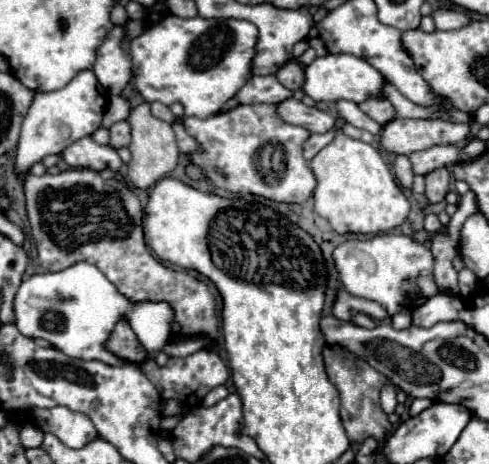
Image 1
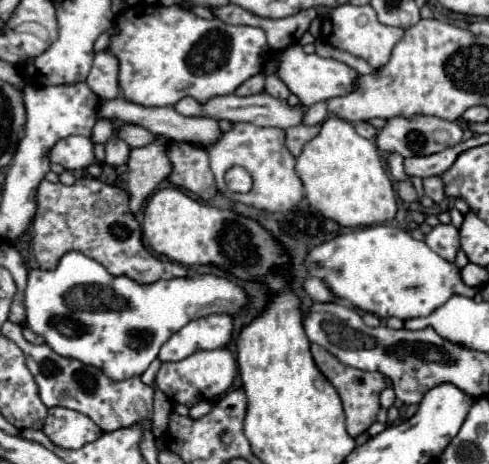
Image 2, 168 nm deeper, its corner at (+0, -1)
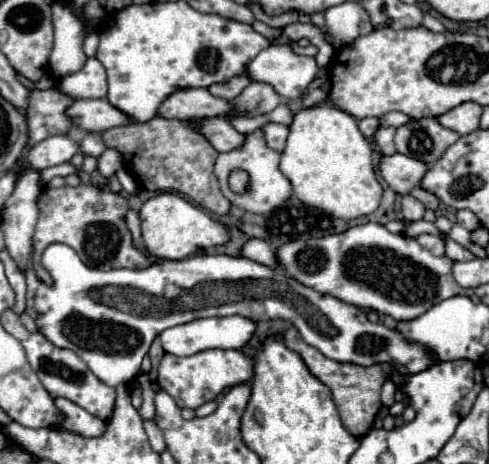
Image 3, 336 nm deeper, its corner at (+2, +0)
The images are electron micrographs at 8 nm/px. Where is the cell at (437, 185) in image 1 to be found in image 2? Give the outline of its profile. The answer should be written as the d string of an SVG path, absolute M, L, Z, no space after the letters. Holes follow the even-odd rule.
M439 176L425 178L425 180L423 180L423 190L425 190L425 196L429 196L435 204L439 204L439 202L445 198L443 182L441 182L441 178L439 178Z

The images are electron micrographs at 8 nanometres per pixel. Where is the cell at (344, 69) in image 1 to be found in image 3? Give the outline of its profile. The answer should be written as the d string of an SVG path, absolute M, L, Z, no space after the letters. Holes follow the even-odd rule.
M269 45L251 61L247 71L255 81L269 83L279 95L295 101L327 67L319 67L313 57L293 53L291 45Z

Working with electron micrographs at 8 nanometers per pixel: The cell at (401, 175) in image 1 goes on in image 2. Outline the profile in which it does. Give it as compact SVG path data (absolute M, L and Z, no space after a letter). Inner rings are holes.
M401 182L399 184L399 198L403 202L415 202L417 200L417 192L415 192L415 188L413 188L411 182Z

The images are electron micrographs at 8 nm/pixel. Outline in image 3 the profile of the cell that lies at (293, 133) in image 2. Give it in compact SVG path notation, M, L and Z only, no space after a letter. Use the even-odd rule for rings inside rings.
M267 123L263 127L265 131L265 139L269 143L269 147L273 147L275 151L283 151L287 137L289 137L289 127L287 125L277 125L277 123Z

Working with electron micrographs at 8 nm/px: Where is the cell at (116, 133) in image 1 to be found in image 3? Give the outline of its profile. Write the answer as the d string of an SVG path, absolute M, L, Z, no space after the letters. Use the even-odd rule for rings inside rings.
M105 149L105 153L99 157L99 167L97 171L103 175L103 177L111 177L115 171L123 169L125 167L125 161L123 161L123 155L117 151L117 149Z

